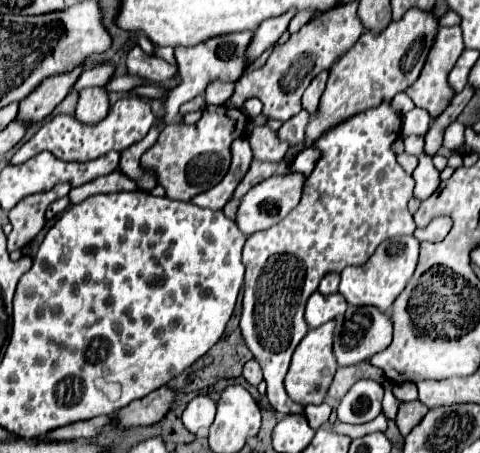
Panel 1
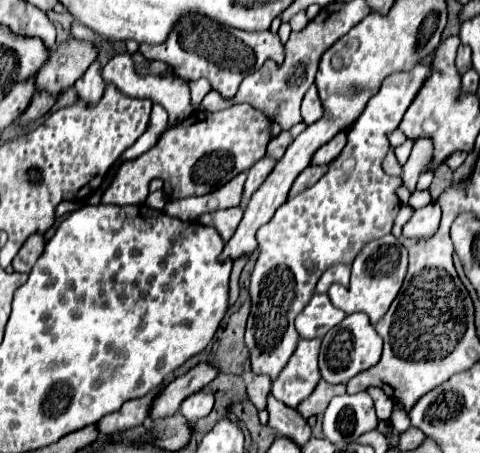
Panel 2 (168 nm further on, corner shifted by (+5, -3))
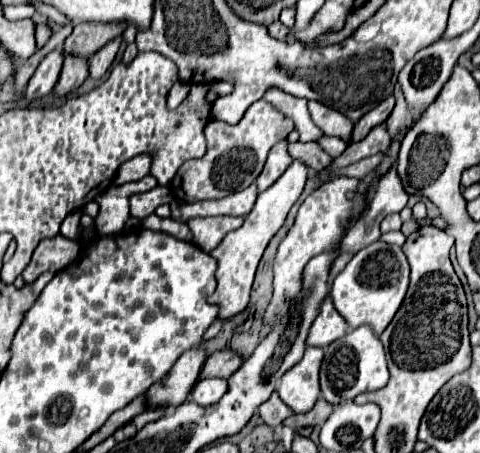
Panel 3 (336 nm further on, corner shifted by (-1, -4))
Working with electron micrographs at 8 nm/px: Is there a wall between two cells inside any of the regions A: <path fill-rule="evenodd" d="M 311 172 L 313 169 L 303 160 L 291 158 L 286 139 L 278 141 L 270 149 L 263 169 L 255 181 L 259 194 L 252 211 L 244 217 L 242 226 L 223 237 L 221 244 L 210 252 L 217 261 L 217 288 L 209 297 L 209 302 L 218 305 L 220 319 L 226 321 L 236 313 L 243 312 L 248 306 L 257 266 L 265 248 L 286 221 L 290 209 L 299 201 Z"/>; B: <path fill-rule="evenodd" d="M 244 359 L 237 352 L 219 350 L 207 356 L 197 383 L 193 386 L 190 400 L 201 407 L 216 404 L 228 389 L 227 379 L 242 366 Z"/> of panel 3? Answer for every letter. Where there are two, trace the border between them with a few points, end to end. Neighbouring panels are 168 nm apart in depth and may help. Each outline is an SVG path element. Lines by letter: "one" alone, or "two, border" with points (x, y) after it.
A: two, border (293, 159), (269, 186), (259, 191)
B: two, border (226, 379), (222, 377), (206, 377), (197, 382)

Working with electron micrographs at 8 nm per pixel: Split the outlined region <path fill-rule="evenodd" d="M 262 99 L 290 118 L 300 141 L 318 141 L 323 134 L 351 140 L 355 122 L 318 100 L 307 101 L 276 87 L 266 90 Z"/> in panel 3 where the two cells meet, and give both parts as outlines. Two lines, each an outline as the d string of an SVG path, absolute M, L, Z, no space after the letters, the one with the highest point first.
M276 87L266 90L262 99L290 118L294 129L298 131L300 141L318 141L323 136L322 130L311 120L307 99L293 96Z
M318 100L307 101L307 108L314 125L318 126L323 134L337 136L346 142L351 140L354 121L350 121L338 110L334 110L334 108L318 102Z

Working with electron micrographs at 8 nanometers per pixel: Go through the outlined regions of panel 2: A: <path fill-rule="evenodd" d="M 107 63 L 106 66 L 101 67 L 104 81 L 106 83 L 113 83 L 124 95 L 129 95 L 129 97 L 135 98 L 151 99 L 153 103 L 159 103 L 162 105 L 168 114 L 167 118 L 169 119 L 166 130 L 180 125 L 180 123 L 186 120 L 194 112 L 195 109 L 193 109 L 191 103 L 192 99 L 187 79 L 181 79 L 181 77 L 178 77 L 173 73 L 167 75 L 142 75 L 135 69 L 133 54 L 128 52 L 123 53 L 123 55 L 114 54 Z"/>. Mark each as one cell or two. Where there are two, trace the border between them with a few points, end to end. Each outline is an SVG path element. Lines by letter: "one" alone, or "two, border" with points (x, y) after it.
A: one

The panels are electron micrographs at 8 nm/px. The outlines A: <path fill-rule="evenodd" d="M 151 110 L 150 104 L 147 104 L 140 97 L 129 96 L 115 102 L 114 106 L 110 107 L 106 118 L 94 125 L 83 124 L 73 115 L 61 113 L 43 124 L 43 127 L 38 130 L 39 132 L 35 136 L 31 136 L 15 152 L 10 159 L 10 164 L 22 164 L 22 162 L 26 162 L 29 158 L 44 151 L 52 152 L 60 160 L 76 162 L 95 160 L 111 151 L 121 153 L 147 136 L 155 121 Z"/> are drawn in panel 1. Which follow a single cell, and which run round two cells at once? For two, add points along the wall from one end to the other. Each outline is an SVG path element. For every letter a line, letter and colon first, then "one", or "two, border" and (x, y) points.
A: one

